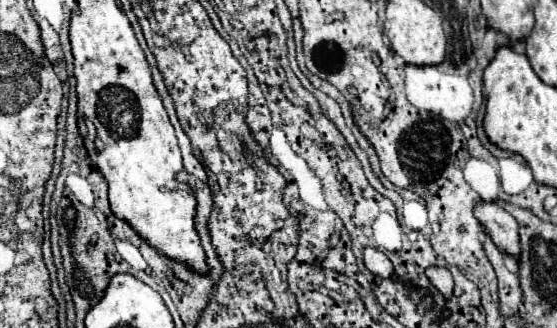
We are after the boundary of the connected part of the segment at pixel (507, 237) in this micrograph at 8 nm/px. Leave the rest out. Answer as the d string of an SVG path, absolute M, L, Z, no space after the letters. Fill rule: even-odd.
M481 202L475 208L475 216L489 230L491 240L497 244L497 248L501 252L511 254L511 256L519 256L521 254L519 224L497 202Z

